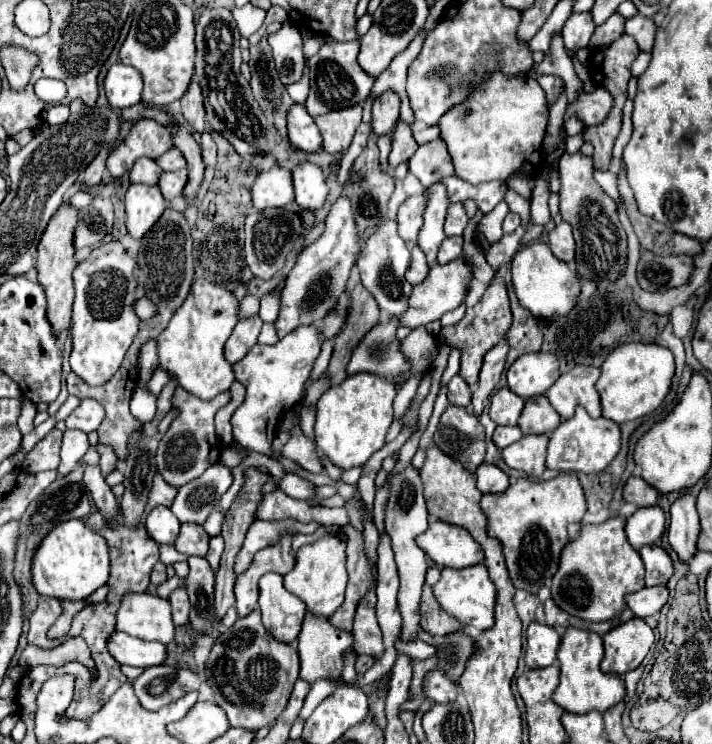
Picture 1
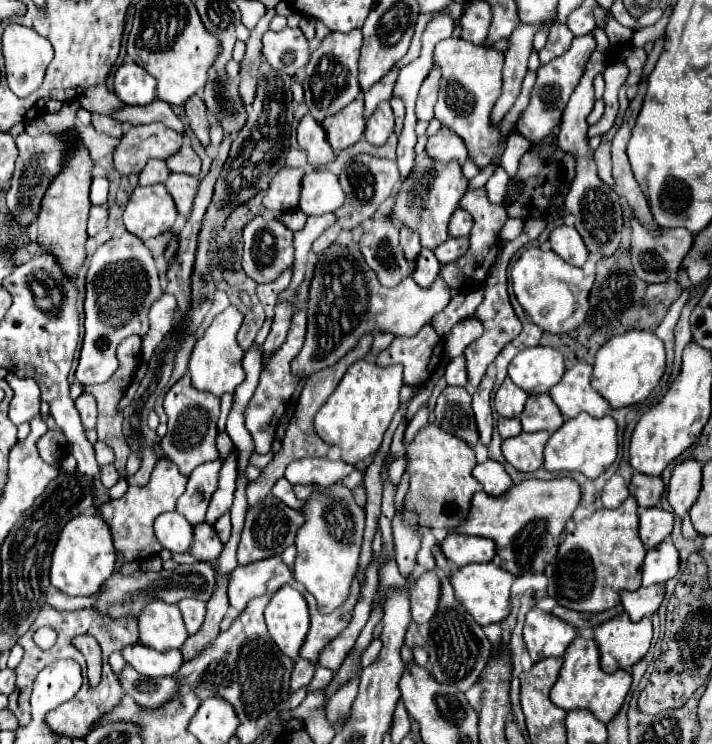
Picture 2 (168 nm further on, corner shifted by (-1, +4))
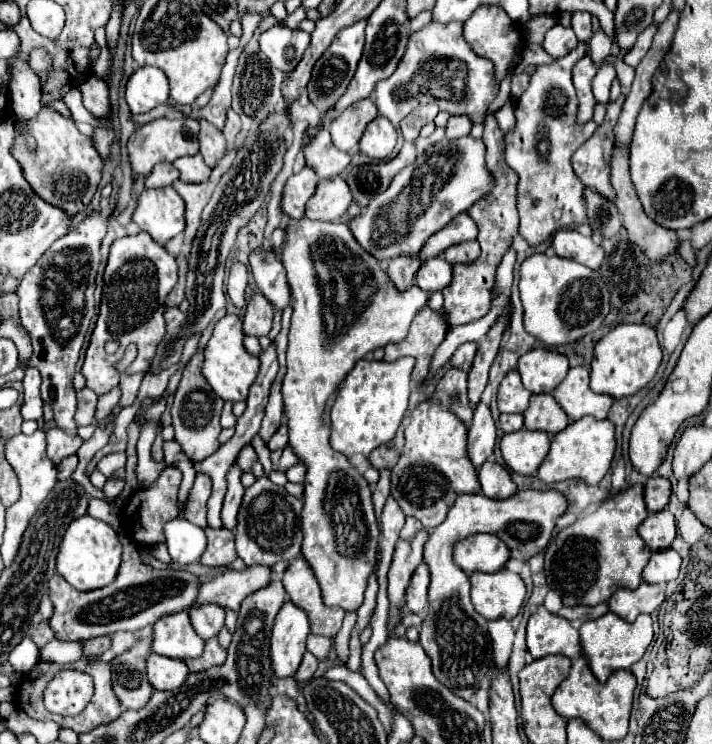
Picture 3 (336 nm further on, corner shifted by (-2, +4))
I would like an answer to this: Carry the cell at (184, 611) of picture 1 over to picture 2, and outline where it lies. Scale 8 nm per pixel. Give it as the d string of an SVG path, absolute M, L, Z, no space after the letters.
M187 598L187 600L181 600L177 606L179 606L181 614L183 614L187 632L195 634L201 628L203 618L205 618L205 602L195 600L195 598Z

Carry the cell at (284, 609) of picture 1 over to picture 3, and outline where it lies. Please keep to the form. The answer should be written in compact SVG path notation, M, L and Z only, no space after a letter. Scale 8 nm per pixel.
M286 600L276 616L270 638L272 670L278 678L288 678L296 674L306 652L308 634L310 624L306 612L296 608L290 600Z

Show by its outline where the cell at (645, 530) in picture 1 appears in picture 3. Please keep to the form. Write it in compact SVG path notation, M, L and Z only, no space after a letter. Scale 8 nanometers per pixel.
M668 510L648 514L648 518L638 528L640 538L646 542L650 550L664 550L670 548L672 540L676 538L676 522L674 514Z

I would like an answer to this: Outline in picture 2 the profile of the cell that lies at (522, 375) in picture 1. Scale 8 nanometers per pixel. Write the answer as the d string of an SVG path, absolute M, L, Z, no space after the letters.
M549 346L527 348L509 364L509 378L527 394L549 392L561 380L563 372L563 356Z

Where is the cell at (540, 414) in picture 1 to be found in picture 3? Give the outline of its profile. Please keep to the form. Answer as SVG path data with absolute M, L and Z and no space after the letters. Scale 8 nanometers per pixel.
M534 394L524 412L524 426L528 430L556 434L568 426L568 416L552 394Z

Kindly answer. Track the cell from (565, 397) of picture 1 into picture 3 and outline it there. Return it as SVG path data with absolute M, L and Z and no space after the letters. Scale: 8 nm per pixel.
M584 366L570 368L566 378L554 390L556 402L564 408L564 412L572 420L580 420L582 416L594 416L594 418L602 420L602 418L606 418L606 414L612 406L612 396L596 394L590 390L588 376L590 376L590 372Z

